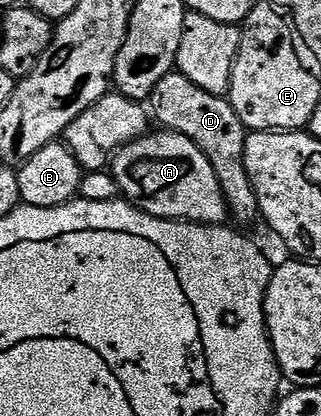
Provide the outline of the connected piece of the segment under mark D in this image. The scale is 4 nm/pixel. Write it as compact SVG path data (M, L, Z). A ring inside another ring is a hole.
M178 71L168 73L158 79L158 87L154 87L150 98L150 109L161 121L165 130L186 135L210 159L210 167L214 167L214 175L218 175L218 183L222 187L222 195L228 204L228 212L240 221L257 220L260 212L258 195L250 183L250 175L244 162L244 148L249 130L245 129L242 119L234 111L232 102L227 96L210 95L210 91L202 91L202 87L194 87L186 75Z

